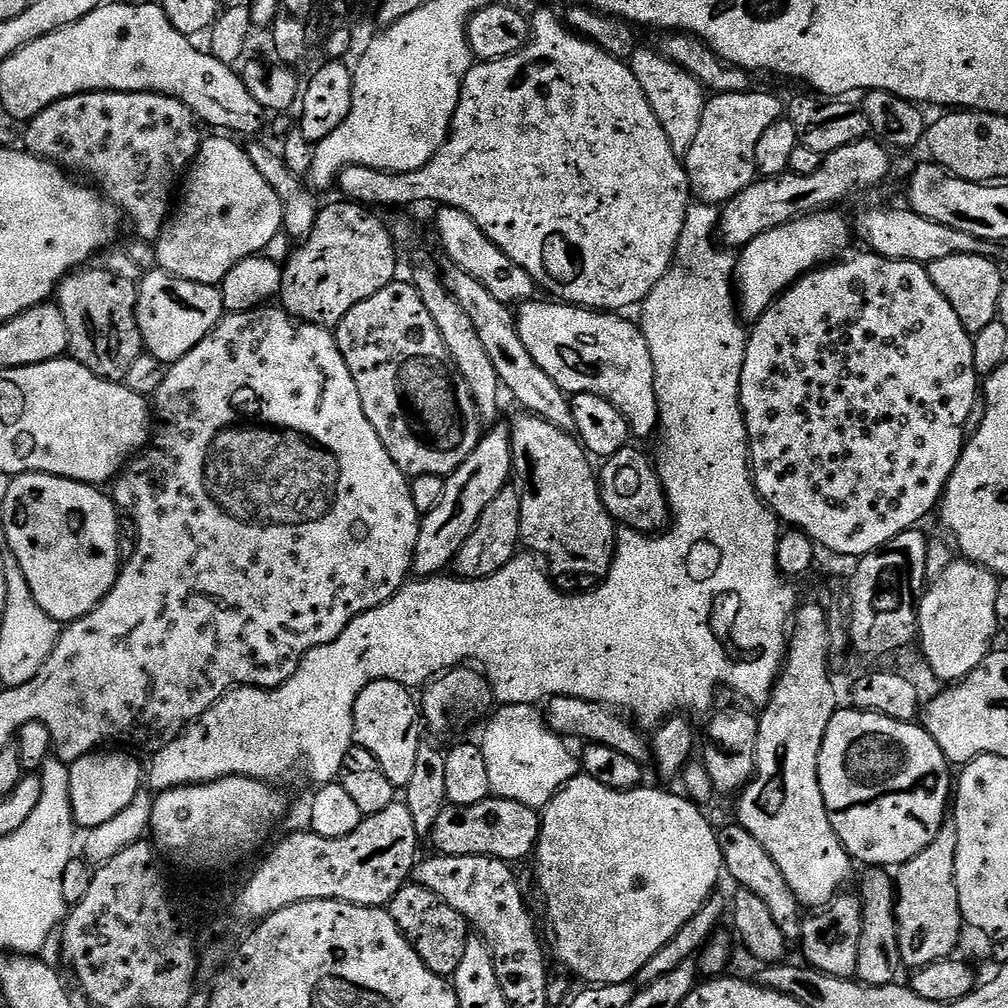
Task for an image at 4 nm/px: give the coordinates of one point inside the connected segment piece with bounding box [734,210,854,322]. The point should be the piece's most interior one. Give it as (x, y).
(768, 267)

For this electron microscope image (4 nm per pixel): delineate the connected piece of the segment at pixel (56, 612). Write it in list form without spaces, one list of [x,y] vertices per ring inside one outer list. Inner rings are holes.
[[[23,472],[20,476],[11,477],[7,481],[8,489],[4,492],[4,537],[3,543],[10,546],[10,550],[14,550],[14,558],[18,562],[18,566],[22,570],[22,574],[26,574],[26,583],[30,586],[30,591],[34,593],[34,602],[38,602],[38,606],[42,606],[42,610],[46,610],[46,614],[50,614],[50,618],[59,620],[61,625],[67,626],[73,620],[82,618],[86,614],[90,614],[90,610],[94,610],[102,602],[102,598],[106,598],[106,594],[110,594],[110,590],[114,586],[114,582],[120,577],[122,567],[122,557],[120,555],[120,529],[122,527],[121,517],[118,515],[118,509],[112,503],[111,495],[104,496],[99,487],[91,484],[83,484],[77,480],[67,480],[61,476],[51,476],[45,472]]]

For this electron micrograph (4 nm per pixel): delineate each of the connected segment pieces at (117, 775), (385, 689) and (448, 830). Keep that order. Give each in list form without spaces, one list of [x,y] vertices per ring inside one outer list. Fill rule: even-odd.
[[[97,750],[78,758],[78,762],[69,767],[70,802],[77,829],[102,826],[102,822],[110,822],[110,818],[122,814],[122,810],[134,802],[134,794],[142,791],[142,764],[140,768],[135,758],[128,750]]]
[[[376,680],[358,694],[352,711],[352,734],[355,743],[370,750],[382,766],[382,774],[398,790],[404,790],[413,777],[414,762],[417,761],[418,748],[422,743],[422,713],[417,697],[403,684],[393,680]]]
[[[489,798],[474,806],[448,804],[434,823],[430,842],[441,856],[493,856],[517,862],[523,856],[531,857],[535,853],[541,819],[537,809],[513,800]]]

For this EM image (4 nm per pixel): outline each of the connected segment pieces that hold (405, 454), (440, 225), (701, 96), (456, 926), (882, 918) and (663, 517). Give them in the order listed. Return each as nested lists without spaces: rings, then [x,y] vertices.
[[[410,282],[400,283],[388,284],[382,290],[378,290],[378,294],[366,298],[366,302],[358,302],[358,306],[354,306],[354,310],[350,310],[350,314],[346,314],[346,318],[342,318],[342,322],[336,325],[334,329],[336,345],[346,362],[346,370],[350,370],[350,378],[354,378],[354,386],[358,386],[358,398],[362,398],[362,410],[366,410],[366,418],[370,418],[370,426],[374,426],[378,438],[382,438],[382,446],[386,446],[386,454],[394,458],[394,466],[398,466],[398,470],[402,470],[409,478],[426,474],[447,478],[454,470],[458,470],[458,466],[462,466],[462,462],[466,462],[466,458],[470,458],[470,454],[478,446],[482,435],[480,411],[470,394],[470,386],[466,386],[462,374],[458,374],[450,358],[450,350],[446,350],[446,342],[442,342],[442,334],[438,334],[438,326],[434,326],[434,318],[430,318],[430,310],[426,310],[422,298],[418,298],[418,290]]]
[[[445,207],[437,212],[440,213],[436,216],[436,232],[440,235],[440,244],[444,247],[445,254],[452,259],[449,261],[455,267],[466,270],[470,278],[478,278],[478,282],[482,282],[482,286],[486,286],[486,290],[490,290],[490,294],[494,294],[494,298],[498,298],[498,302],[503,304],[519,306],[537,295],[536,283],[526,269],[518,266],[518,262],[510,262],[510,258],[506,258],[506,254],[502,254],[502,250],[498,250],[498,246],[494,246],[494,242],[490,242],[490,238],[486,238],[482,230],[478,230],[470,214]]]
[[[644,46],[637,47],[628,65],[638,79],[638,84],[642,86],[655,117],[662,124],[674,154],[681,158],[687,156],[701,126],[701,114],[704,113],[706,103],[705,89],[688,71],[682,70],[657,49],[654,51]]]
[[[415,882],[405,884],[398,890],[398,894],[394,894],[390,911],[394,922],[400,928],[400,933],[408,939],[410,946],[418,954],[418,958],[422,958],[422,962],[426,962],[428,969],[445,978],[455,977],[458,966],[462,966],[462,954],[466,954],[466,946],[470,939],[470,925],[467,920],[462,918],[462,914],[458,914],[458,910],[454,910],[454,906],[442,902],[442,898],[438,898],[438,894],[434,894],[428,888]]]
[[[869,867],[860,880],[862,897],[862,938],[858,942],[855,979],[870,986],[886,986],[897,979],[896,964],[901,963],[896,929],[896,882],[891,871]]]
[[[626,446],[618,454],[603,461],[604,469],[601,467],[598,472],[600,497],[617,525],[633,532],[663,533],[669,527],[670,513],[660,473],[653,461],[651,464],[638,449],[632,447]]]

